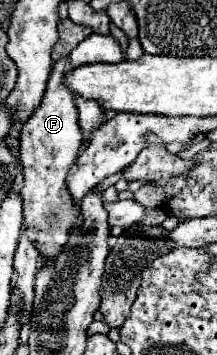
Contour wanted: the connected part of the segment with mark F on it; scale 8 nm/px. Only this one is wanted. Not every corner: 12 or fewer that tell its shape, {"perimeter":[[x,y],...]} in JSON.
{"perimeter":[[54,64],[20,134],[22,216],[42,262],[84,222],[66,174],[88,142]]}

